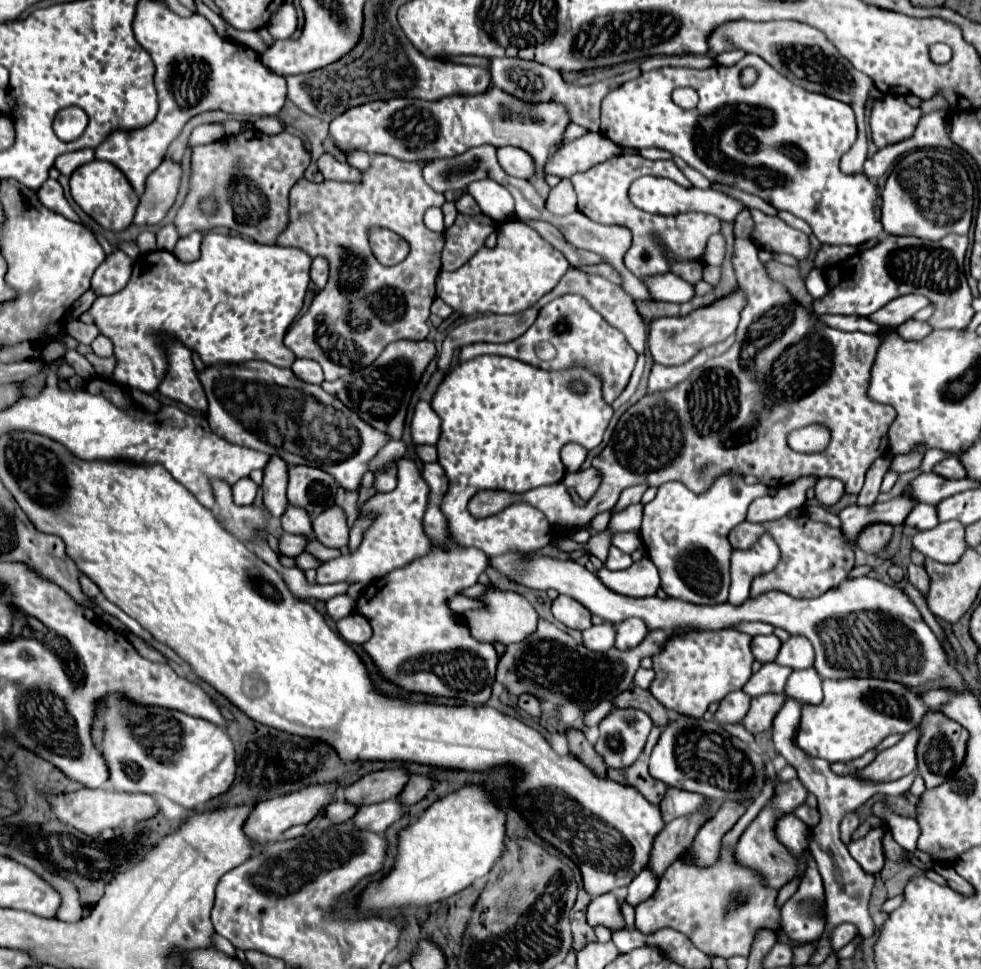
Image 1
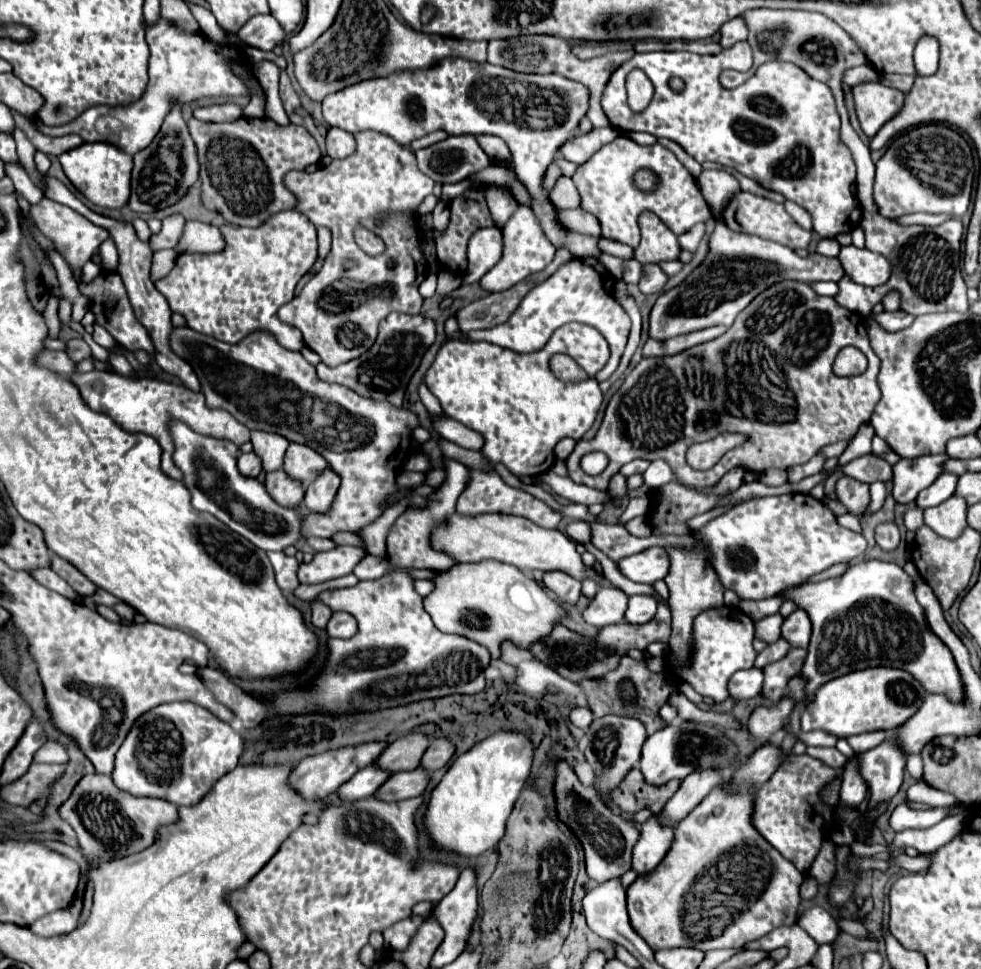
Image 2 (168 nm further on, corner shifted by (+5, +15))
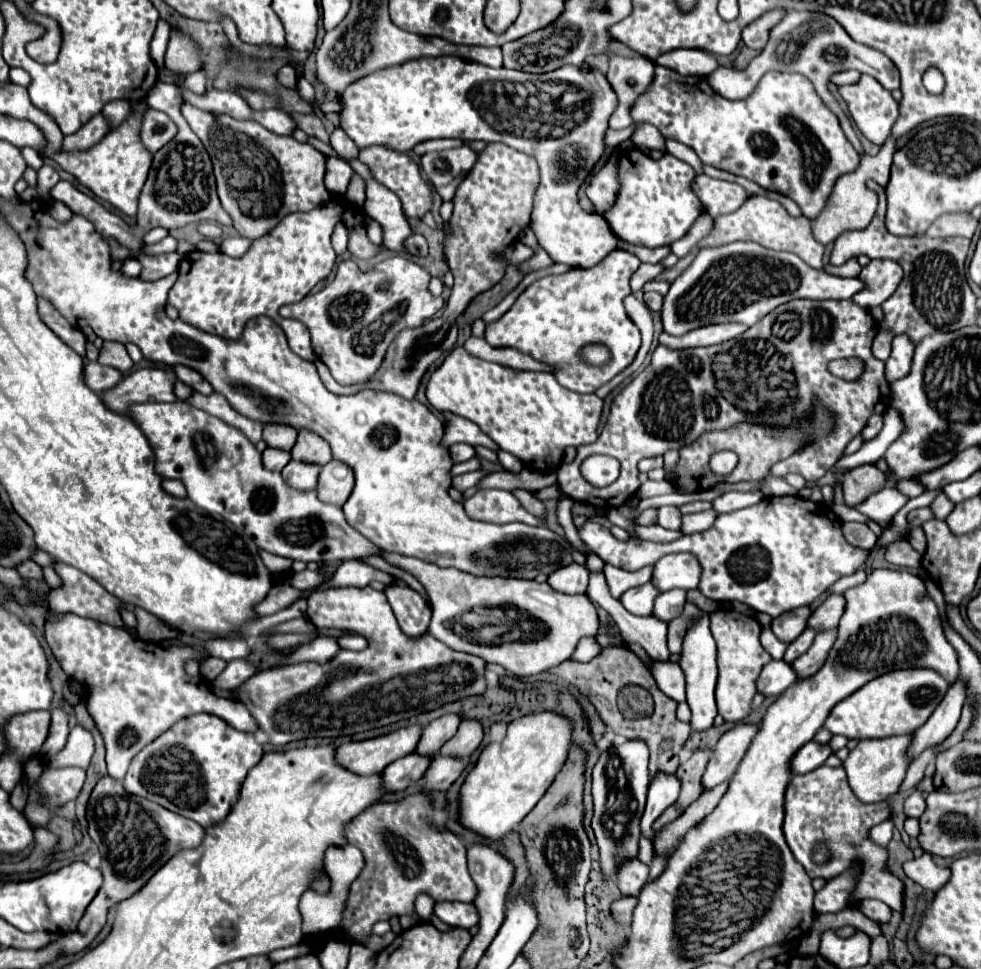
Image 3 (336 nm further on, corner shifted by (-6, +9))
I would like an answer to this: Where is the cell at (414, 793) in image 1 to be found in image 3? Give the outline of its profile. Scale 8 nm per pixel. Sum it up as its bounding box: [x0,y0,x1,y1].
[442,721,482,759]

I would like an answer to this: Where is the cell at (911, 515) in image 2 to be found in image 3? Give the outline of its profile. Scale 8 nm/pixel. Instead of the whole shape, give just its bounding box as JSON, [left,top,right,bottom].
[930,493,954,519]

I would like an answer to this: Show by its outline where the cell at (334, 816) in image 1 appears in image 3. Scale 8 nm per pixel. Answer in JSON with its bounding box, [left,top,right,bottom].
[382,753,430,793]

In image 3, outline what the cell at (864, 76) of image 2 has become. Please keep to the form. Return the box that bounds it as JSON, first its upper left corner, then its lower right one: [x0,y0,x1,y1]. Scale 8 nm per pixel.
[832,71,860,85]

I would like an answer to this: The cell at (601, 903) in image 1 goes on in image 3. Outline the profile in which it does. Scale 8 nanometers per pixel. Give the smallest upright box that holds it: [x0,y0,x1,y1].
[610,897,636,927]

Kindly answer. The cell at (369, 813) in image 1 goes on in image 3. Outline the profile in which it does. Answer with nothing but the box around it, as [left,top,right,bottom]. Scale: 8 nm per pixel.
[424,755,466,791]

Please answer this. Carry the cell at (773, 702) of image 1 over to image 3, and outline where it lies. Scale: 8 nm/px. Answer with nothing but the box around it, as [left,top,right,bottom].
[792,629,836,681]

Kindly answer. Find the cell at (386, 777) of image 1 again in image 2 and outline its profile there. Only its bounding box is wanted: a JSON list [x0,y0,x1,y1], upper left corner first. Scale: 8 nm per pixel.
[377,733,429,773]

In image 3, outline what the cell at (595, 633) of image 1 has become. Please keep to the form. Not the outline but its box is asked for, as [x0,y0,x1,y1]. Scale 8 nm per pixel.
[620,583,656,615]

